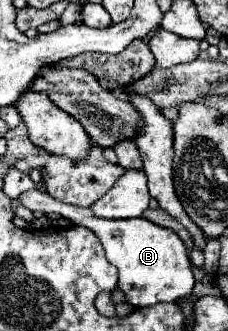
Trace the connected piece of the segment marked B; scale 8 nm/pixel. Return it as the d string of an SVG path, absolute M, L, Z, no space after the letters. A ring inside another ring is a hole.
M27 190L19 196L19 202L29 210L41 210L43 214L59 214L73 224L91 228L107 252L107 260L119 270L119 288L125 292L125 298L135 308L153 306L159 302L175 302L191 294L195 286L193 266L187 254L185 242L169 228L161 228L145 218L127 218L127 220L107 220L95 218L87 208L63 204L39 190Z

